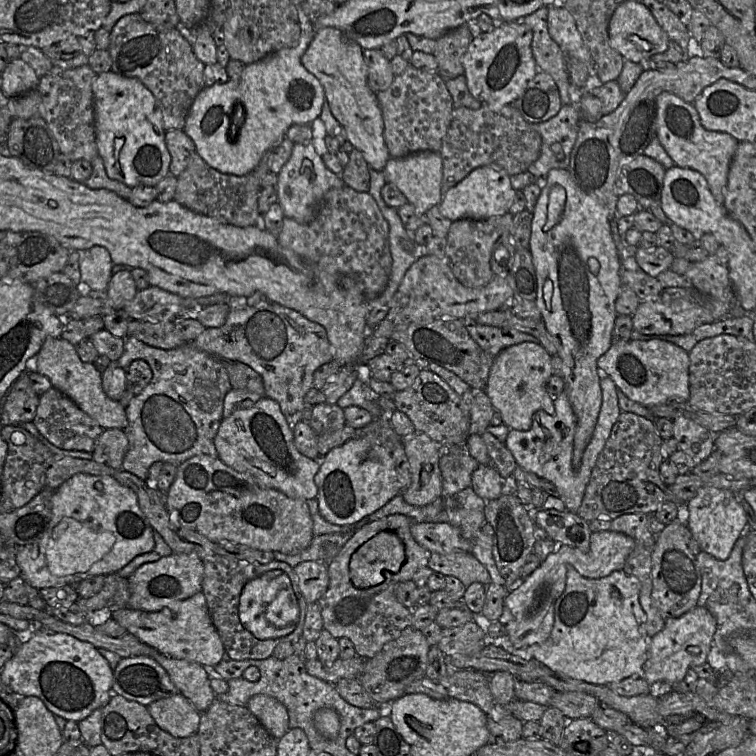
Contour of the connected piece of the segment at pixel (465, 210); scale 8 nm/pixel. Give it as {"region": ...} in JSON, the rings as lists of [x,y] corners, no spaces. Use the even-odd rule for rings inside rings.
{"region":[[[486,165],[475,168],[458,184],[451,187],[438,205],[440,213],[453,221],[469,219],[488,219],[509,212],[516,190],[510,183],[510,176],[497,165]]]}

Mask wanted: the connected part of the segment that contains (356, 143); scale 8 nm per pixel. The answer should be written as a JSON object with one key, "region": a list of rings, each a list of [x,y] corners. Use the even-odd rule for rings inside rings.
{"region":[[[322,27],[315,30],[314,36],[301,58],[301,62],[322,84],[330,110],[345,129],[353,147],[362,153],[370,168],[383,171],[391,156],[384,140],[384,122],[377,95],[369,88],[367,83],[367,70],[363,57],[363,49],[339,29]]]}

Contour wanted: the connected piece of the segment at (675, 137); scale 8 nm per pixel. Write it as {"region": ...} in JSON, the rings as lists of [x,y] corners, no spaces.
{"region":[[[662,92],[657,96],[656,110],[656,138],[665,151],[676,166],[702,174],[715,200],[723,204],[730,164],[739,142],[727,133],[704,128],[693,104],[670,92]]]}

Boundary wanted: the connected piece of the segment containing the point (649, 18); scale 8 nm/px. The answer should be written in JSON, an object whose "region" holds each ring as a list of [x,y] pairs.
{"region":[[[625,1],[621,3],[610,19],[608,34],[612,48],[625,60],[639,64],[668,48],[667,34],[659,26],[649,9],[641,2]]]}

